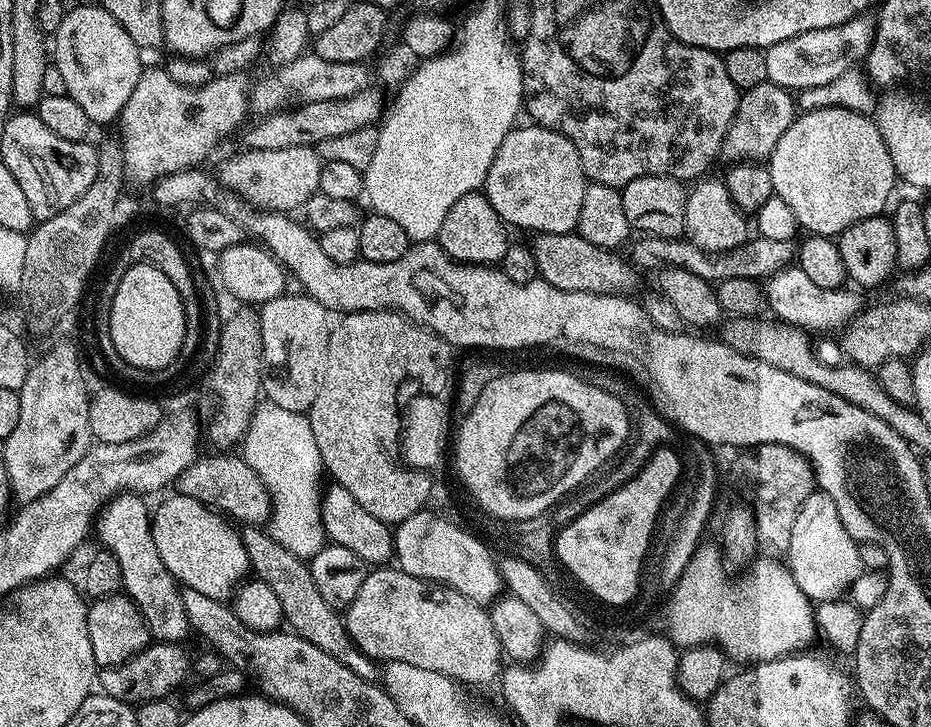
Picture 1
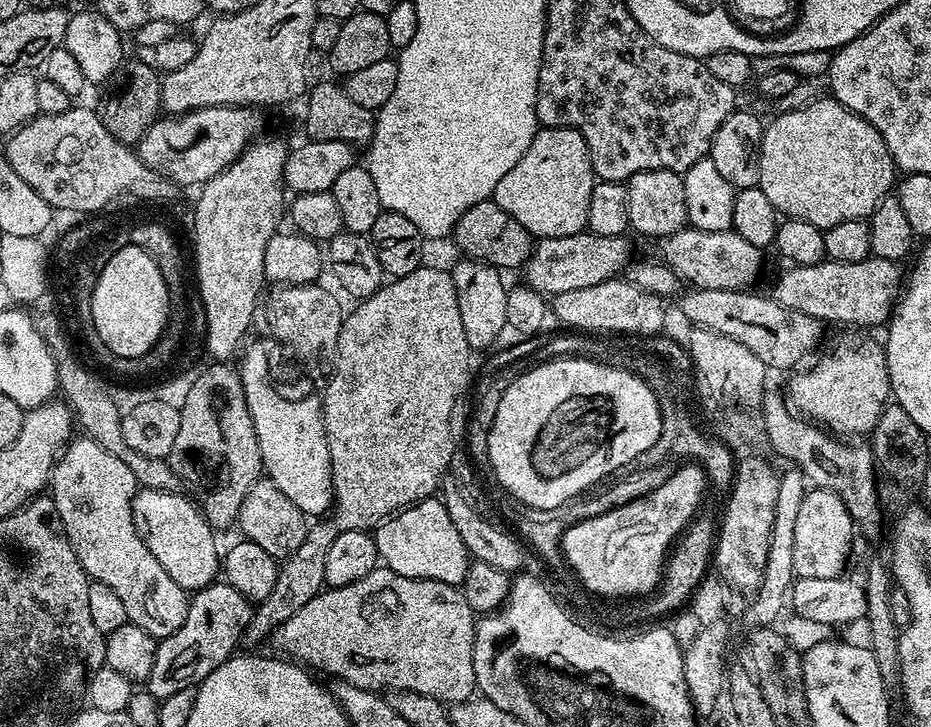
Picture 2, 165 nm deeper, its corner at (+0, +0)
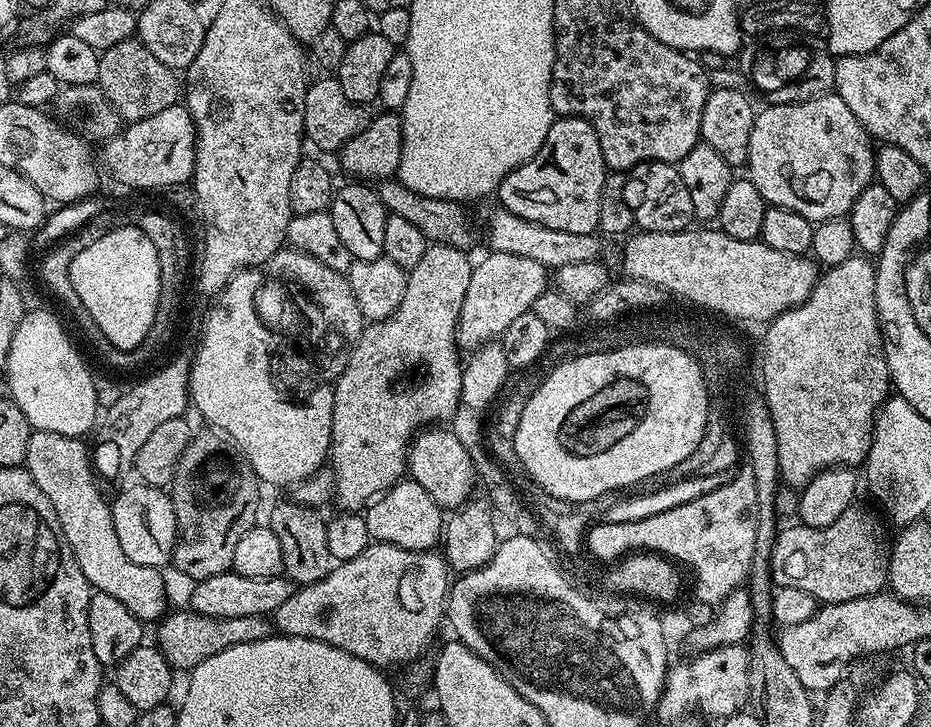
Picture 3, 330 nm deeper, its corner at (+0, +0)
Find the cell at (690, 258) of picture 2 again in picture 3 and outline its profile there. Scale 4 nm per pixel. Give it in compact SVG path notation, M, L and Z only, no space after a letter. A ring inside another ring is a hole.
M493 207L488 216L488 248L502 254L518 254L522 258L534 258L542 262L546 268L555 270L570 262L586 262L595 260L601 254L601 237L596 234L570 234L566 230L550 230L541 224L530 222L526 218L518 218L518 214L510 214L505 208Z

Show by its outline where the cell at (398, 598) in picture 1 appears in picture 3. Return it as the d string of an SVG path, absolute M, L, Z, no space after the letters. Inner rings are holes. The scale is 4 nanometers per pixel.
M185 610L185 612L169 611L159 621L156 636L161 654L168 659L173 669L191 670L196 668L206 658L214 658L214 654L222 654L222 650L230 650L230 646L238 646L246 642L258 642L273 635L274 628L265 617L239 616L238 618L218 618L203 616L200 612Z

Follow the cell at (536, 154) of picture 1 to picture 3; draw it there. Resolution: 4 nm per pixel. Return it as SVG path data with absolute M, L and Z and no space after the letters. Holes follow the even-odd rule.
M579 116L556 118L539 150L501 182L498 204L510 214L518 214L518 218L526 218L550 230L593 234L600 226L605 179L602 146L598 146L598 134L590 121L581 120Z

